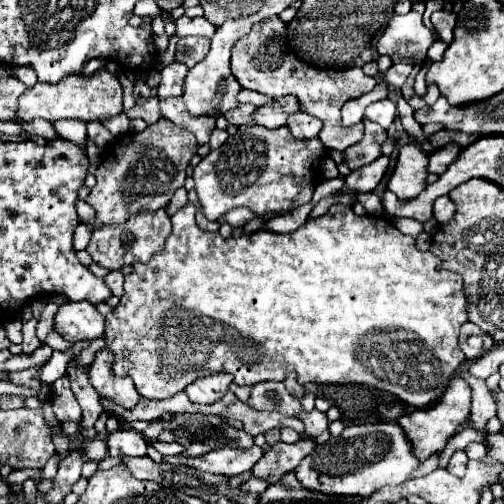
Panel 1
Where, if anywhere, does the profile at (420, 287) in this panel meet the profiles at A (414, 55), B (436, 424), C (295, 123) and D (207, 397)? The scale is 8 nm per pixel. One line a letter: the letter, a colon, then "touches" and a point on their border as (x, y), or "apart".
A: apart
B: touches (439, 398)
C: apart
D: touches (209, 374)

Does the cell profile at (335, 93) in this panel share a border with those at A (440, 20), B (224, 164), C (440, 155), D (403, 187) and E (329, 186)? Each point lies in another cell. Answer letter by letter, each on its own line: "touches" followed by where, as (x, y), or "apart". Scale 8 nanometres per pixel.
A: apart
B: touches (322, 143)
C: apart
D: apart
E: apart

